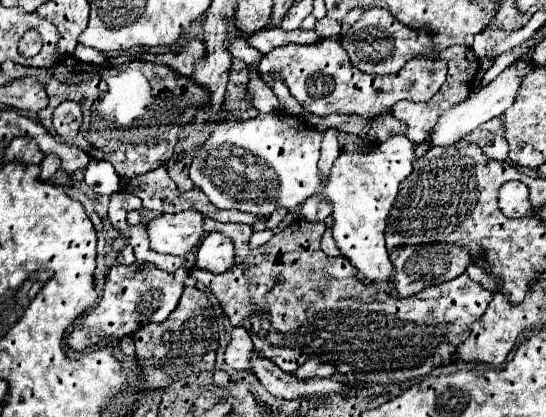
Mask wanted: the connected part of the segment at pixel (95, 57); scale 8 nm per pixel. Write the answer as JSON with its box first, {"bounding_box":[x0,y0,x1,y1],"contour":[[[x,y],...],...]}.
{"bounding_box":[75,45,107,65],"contour":[[[77,45],[75,49],[75,59],[83,61],[83,63],[91,63],[91,65],[107,65],[107,59],[103,53],[91,49],[91,47],[83,47],[83,45]]]}

